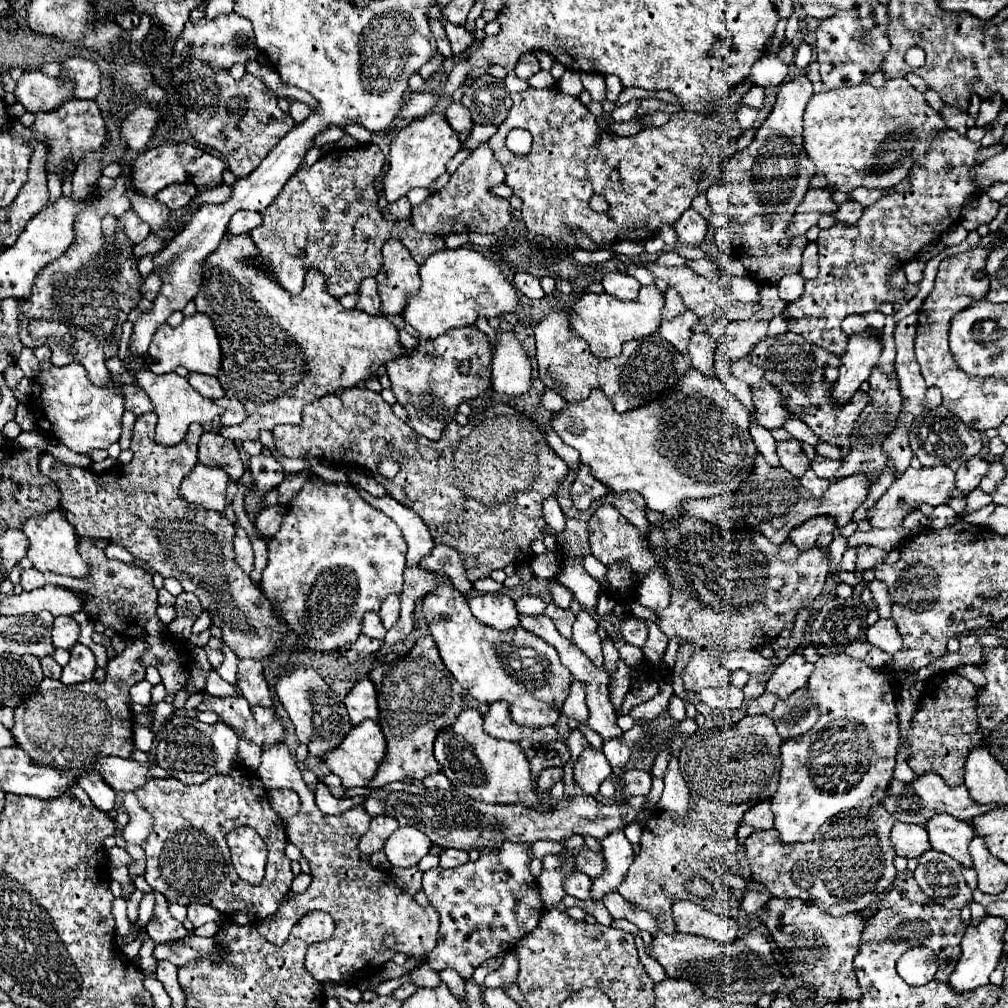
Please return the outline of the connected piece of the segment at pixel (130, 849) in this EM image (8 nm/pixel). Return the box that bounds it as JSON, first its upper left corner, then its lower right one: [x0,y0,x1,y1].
[126,843,146,881]

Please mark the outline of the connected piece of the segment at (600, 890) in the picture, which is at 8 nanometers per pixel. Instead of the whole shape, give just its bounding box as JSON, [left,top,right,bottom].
[592,831,634,901]

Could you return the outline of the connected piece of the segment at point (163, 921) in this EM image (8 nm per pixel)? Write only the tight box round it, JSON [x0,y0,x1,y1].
[146,891,188,943]

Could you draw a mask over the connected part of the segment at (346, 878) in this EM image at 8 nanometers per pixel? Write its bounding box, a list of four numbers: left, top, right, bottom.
[256,743,440,985]

